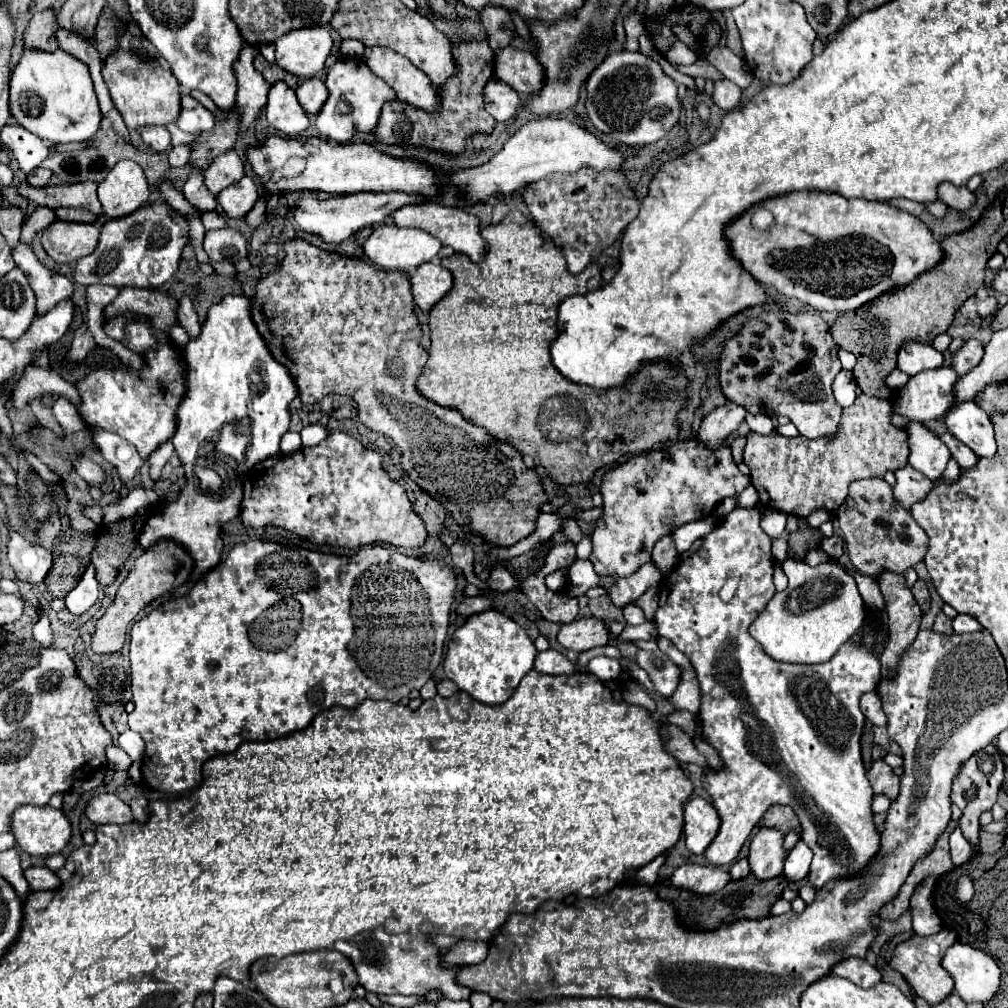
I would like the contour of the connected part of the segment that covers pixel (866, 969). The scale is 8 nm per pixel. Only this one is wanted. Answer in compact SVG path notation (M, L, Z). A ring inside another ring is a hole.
M844 958L832 968L832 972L862 988L870 988L882 978L880 972L872 964L868 964L868 960L862 958Z

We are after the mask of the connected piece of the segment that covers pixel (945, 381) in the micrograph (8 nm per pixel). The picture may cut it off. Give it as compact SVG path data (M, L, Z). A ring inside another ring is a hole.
M948 366L912 376L908 384L900 388L894 412L924 424L942 418L952 406L952 388L956 380L958 376Z

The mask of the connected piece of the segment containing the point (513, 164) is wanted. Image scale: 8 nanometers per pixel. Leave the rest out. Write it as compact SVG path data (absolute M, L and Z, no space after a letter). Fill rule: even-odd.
M538 118L538 120L526 122L504 144L504 148L490 158L490 162L470 170L458 170L450 178L454 178L458 186L466 186L466 190L470 190L470 202L466 202L466 206L472 206L478 200L484 200L498 192L504 192L504 194L514 192L516 188L536 182L540 178L546 178L550 174L572 174L572 172L578 172L580 168L594 168L598 172L622 170L624 162L636 156L638 156L636 148L628 148L626 152L622 152L620 148L610 148L592 130L580 124L574 124L562 118Z

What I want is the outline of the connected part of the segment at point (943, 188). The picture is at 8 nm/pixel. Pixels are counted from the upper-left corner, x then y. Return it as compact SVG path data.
M942 182L938 184L938 200L942 200L948 208L968 210L976 198L966 186L954 186L950 182Z

